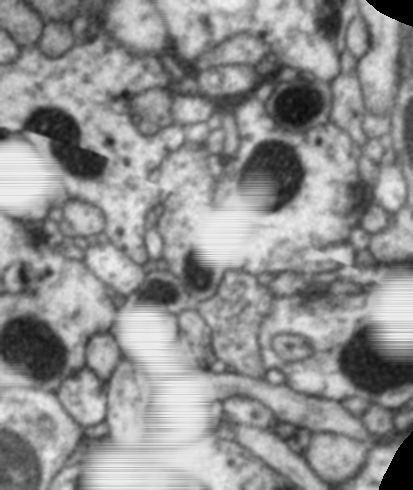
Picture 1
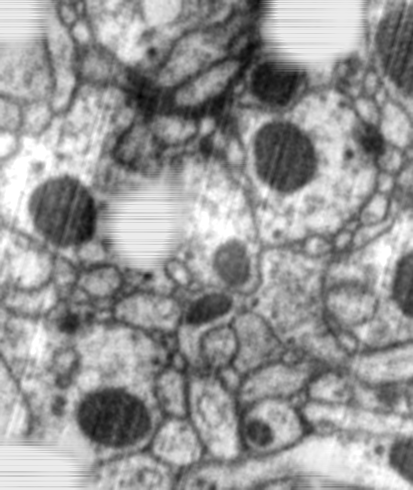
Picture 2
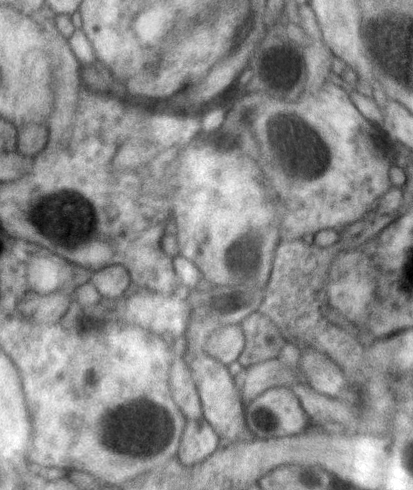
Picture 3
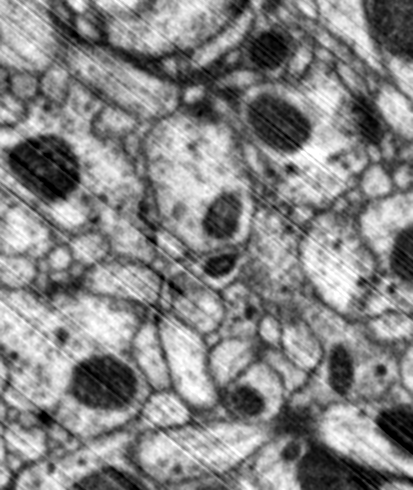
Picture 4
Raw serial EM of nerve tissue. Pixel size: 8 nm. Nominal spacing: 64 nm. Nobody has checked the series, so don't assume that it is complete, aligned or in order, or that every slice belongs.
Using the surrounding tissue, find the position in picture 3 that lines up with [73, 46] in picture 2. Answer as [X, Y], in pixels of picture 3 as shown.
[71, 58]

